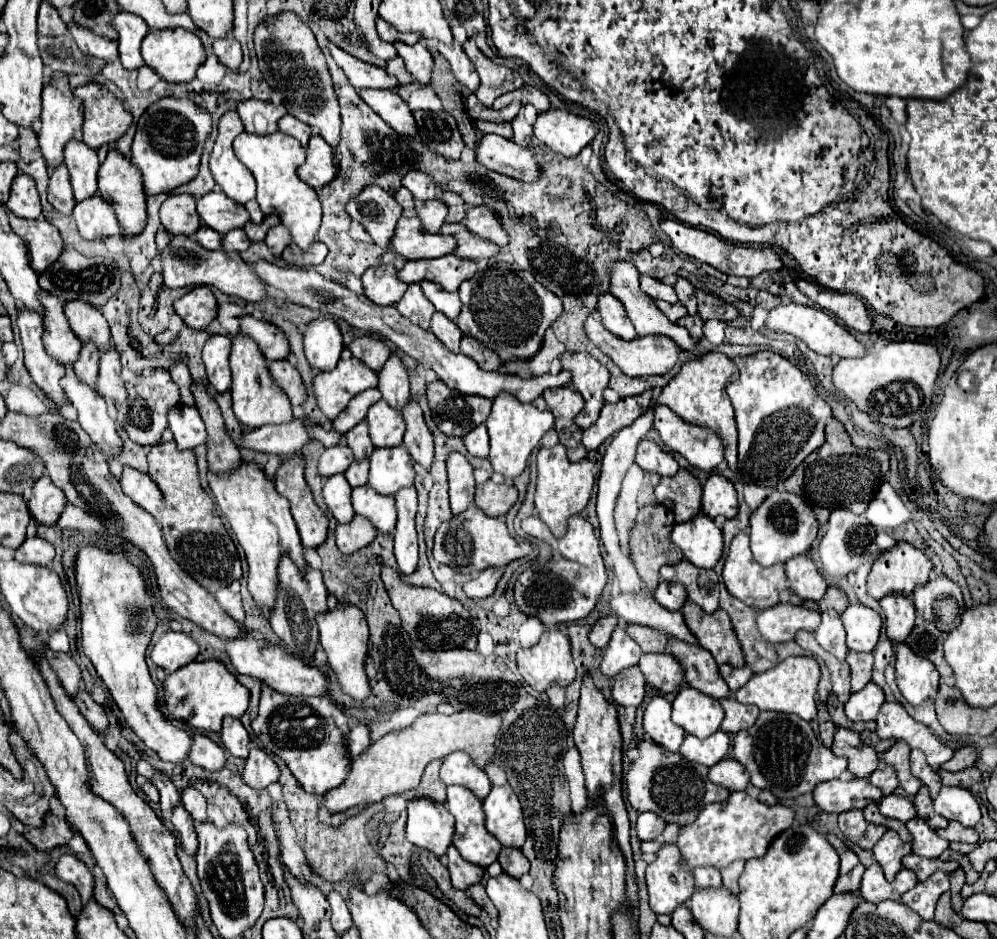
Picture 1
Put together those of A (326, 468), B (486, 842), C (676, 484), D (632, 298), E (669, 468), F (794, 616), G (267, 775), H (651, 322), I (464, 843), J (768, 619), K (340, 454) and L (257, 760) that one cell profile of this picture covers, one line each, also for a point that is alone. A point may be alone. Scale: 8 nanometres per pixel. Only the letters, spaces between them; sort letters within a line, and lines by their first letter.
A K
B I
C
D H
E
F J
G L

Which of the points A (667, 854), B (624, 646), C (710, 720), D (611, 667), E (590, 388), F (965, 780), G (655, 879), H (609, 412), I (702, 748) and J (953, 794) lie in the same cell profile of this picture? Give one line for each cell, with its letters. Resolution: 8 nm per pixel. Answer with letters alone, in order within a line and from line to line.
A G
B D
C
E
F
H
I
J

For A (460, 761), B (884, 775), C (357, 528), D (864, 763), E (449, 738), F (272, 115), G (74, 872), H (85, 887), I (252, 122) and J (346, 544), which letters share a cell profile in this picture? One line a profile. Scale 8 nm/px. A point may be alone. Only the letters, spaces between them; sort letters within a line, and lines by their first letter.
A
B
C J
D
E
F I
G H

